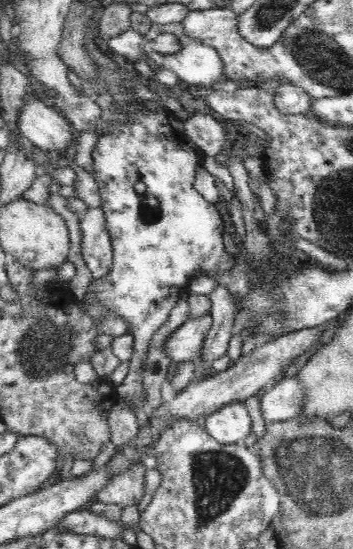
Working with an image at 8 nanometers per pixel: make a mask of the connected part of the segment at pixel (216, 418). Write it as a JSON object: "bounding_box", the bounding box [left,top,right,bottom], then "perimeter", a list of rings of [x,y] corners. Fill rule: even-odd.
{"bounding_box":[203,401,252,444],"perimeter":[[[234,401],[205,416],[203,426],[218,443],[239,444],[252,434],[251,417],[244,402]]]}

